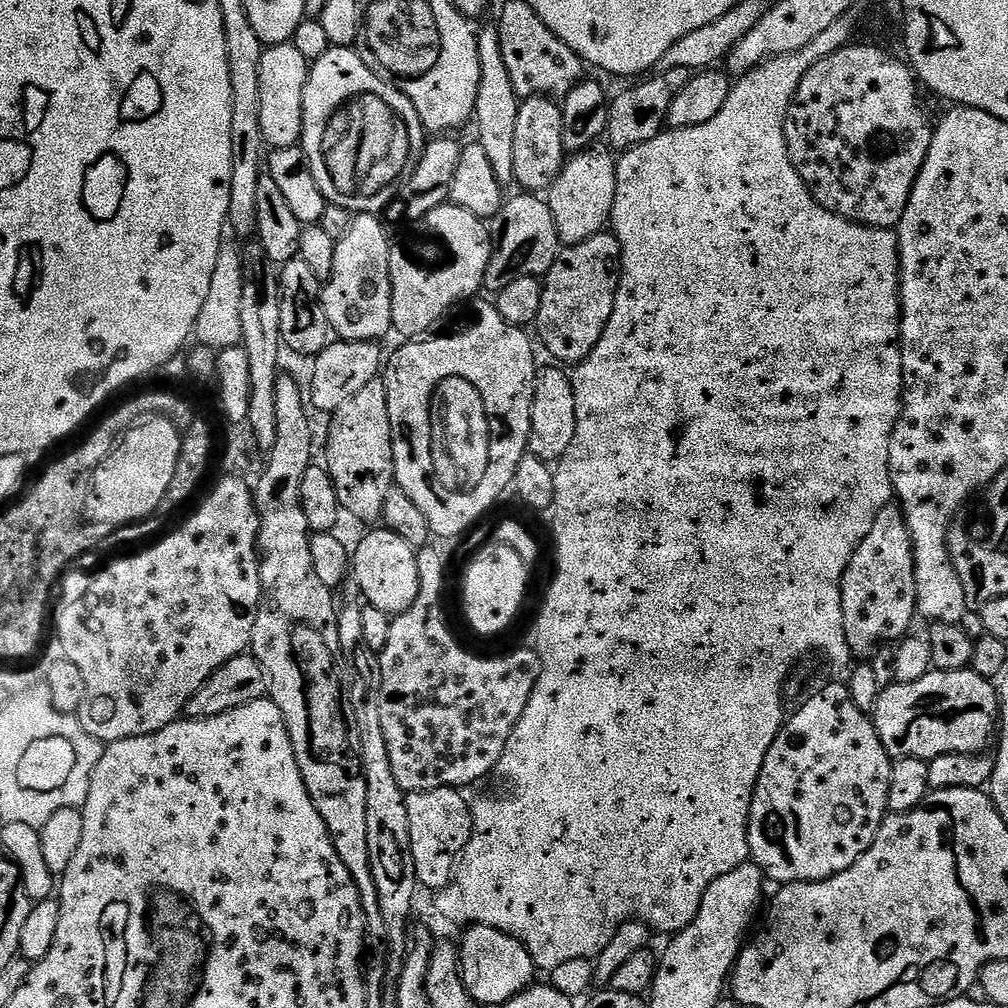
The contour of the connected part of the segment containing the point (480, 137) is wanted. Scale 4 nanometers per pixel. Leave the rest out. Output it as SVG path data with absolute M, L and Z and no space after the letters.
M483 28L477 33L479 42L479 60L482 62L482 82L479 84L478 100L475 103L473 116L476 124L476 142L480 144L489 157L490 166L500 185L505 188L515 183L514 176L514 135L517 129L520 98L510 82L509 71L506 70L502 58L500 33L495 28Z

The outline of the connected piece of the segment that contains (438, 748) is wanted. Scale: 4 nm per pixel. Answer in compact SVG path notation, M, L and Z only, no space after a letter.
M435 546L419 549L418 558L418 598L414 598L414 606L400 616L395 617L389 626L390 634L386 646L379 652L380 658L380 721L382 722L382 738L386 738L386 750L390 753L390 770L394 770L394 778L398 786L406 794L409 792L425 792L439 788L467 789L467 784L476 784L483 776L492 776L497 766L500 765L502 754L506 750L506 742L510 742L510 734L514 726L522 718L522 710L526 710L526 702L530 702L530 694L540 677L540 657L531 647L524 648L521 652L512 652L509 656L500 656L497 660L487 660L484 656L475 656L467 652L456 641L454 633L448 629L448 620L444 617L444 556Z

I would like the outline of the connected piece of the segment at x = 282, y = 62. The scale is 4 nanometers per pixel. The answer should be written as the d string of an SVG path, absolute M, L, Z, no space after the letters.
M292 43L265 47L261 64L261 130L273 149L295 148L304 135L304 92L310 79L310 61Z

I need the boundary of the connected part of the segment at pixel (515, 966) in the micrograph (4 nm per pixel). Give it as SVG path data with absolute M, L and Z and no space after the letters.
M481 924L471 925L467 929L464 941L459 941L460 973L466 990L477 1005L503 1004L510 998L522 994L531 988L537 979L538 969L528 951L514 938Z

